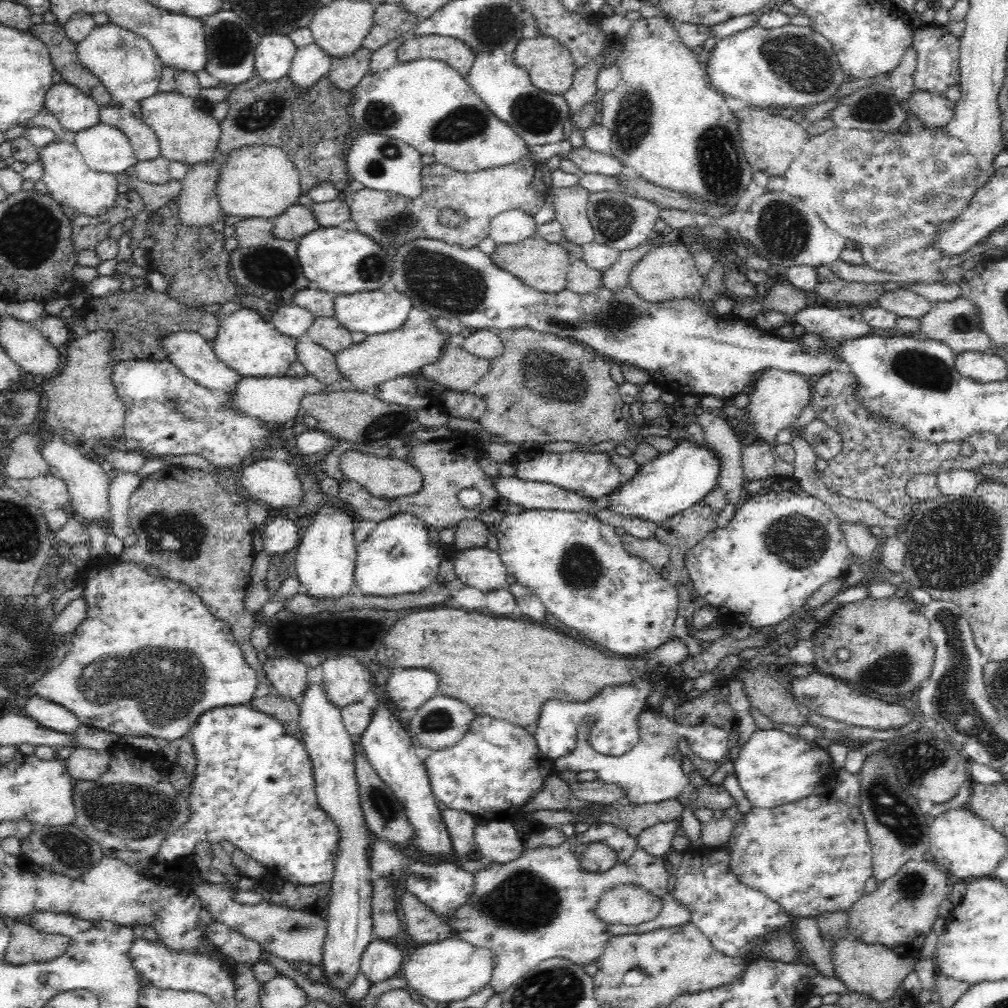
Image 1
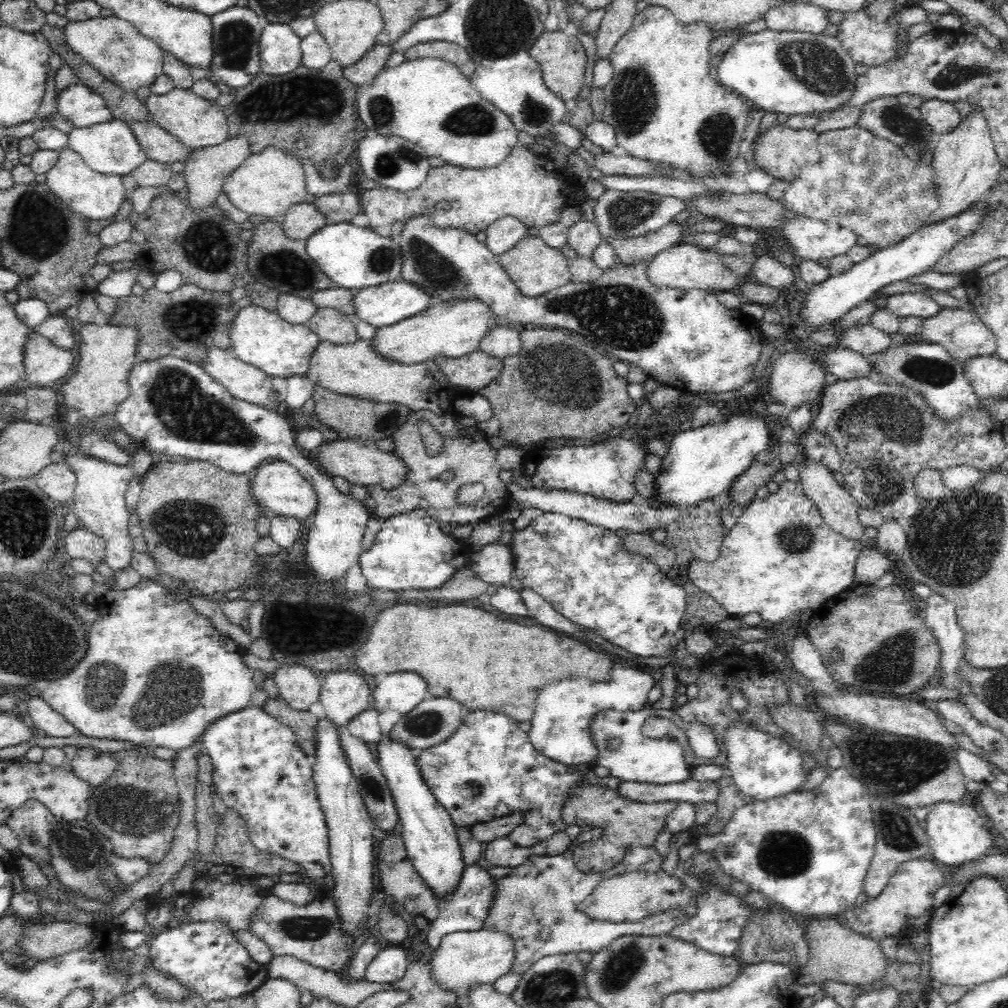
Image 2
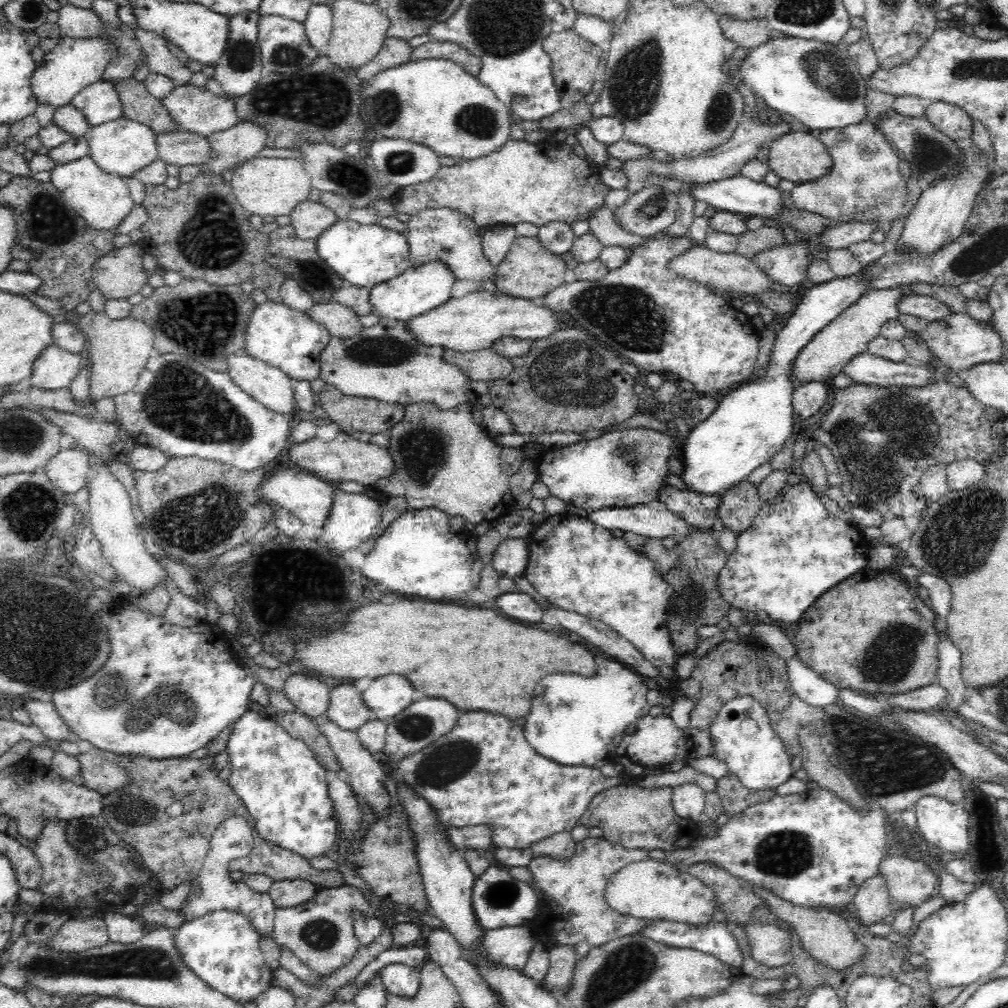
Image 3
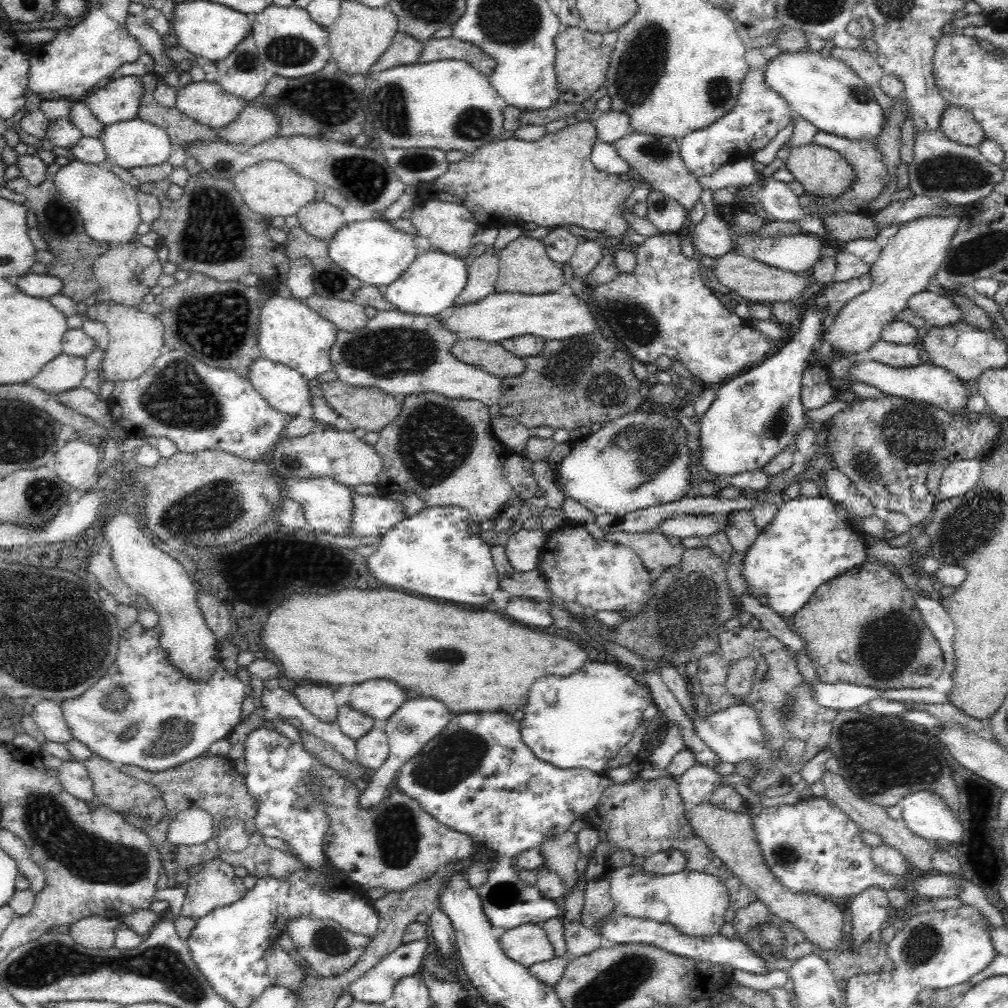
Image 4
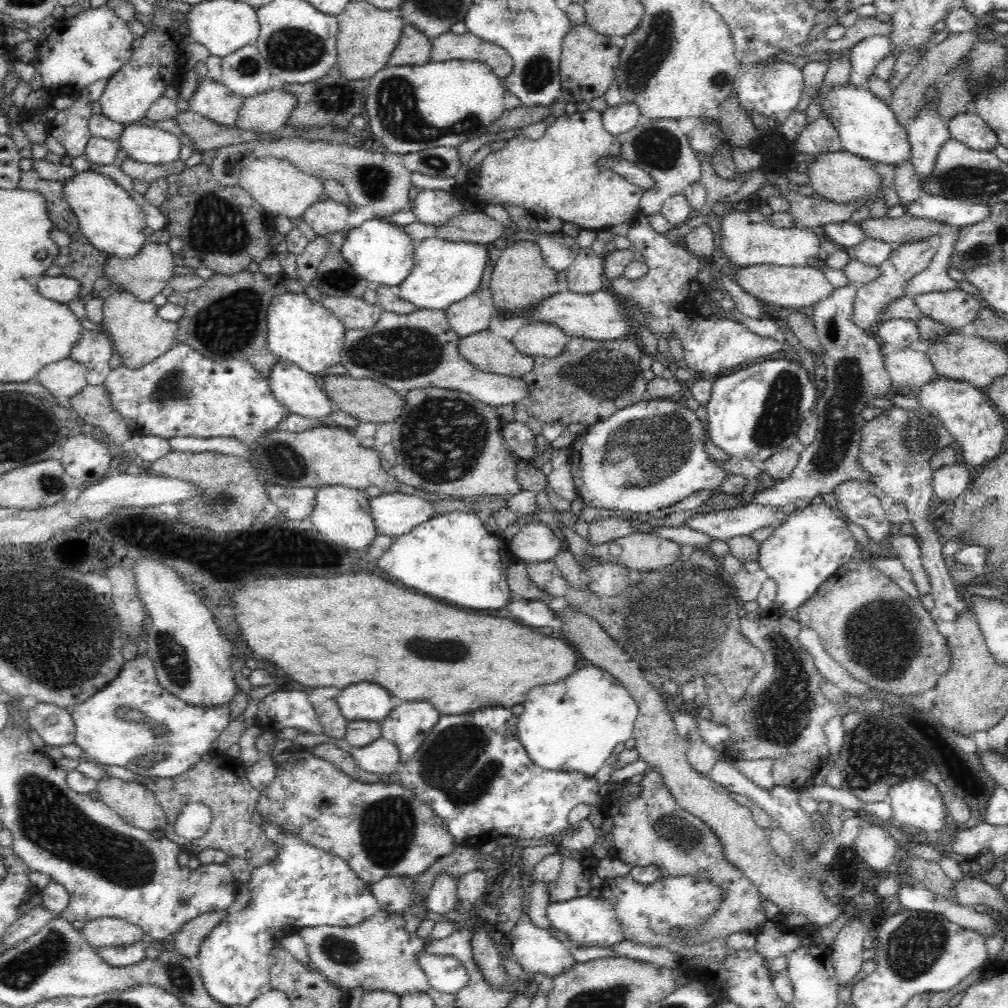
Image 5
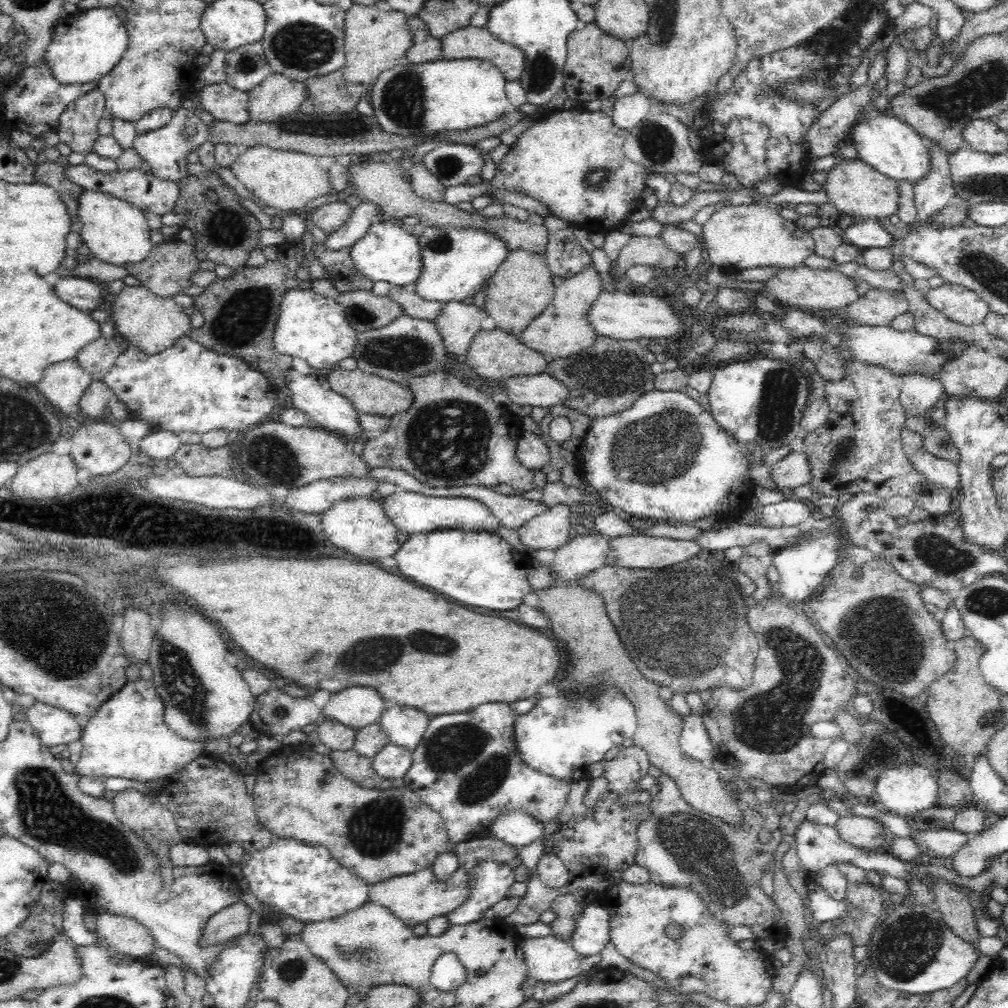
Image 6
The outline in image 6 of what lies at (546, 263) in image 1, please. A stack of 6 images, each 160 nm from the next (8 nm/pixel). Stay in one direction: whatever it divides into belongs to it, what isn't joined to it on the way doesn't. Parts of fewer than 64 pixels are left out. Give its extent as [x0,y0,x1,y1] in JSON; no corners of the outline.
[484,249,554,335]

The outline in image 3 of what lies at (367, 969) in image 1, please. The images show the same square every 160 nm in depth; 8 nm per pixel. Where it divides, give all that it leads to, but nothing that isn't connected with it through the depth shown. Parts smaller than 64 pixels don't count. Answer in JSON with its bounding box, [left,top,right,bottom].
[378,962,420,998]

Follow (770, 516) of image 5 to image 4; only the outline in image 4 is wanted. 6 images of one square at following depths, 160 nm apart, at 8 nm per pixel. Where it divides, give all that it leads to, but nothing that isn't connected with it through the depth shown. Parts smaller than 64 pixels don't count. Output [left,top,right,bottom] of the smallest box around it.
[655,515,728,538]

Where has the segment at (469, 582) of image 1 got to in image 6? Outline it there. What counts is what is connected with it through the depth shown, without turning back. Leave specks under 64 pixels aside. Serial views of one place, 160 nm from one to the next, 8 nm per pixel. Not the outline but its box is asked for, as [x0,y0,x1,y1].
[517,504,574,552]

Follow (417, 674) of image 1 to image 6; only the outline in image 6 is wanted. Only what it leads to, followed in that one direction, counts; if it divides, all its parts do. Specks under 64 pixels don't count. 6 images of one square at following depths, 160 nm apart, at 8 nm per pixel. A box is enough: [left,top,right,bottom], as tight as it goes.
[321,686,385,730]

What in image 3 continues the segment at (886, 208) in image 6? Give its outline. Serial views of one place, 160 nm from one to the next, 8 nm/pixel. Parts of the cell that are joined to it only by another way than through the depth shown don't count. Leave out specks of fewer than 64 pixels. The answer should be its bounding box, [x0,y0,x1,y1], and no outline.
[768,131,832,184]

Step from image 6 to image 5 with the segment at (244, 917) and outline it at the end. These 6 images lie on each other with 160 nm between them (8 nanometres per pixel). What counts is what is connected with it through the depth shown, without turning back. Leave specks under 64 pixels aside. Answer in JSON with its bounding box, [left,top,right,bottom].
[173,909,226,960]

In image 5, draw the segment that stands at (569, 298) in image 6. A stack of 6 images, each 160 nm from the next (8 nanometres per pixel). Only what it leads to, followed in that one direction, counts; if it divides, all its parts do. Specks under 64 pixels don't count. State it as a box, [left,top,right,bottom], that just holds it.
[508,247,605,358]

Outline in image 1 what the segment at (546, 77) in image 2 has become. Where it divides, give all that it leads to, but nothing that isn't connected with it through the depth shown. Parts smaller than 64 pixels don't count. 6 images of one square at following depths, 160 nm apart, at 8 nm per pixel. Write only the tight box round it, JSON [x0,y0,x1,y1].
[514,35,576,94]

